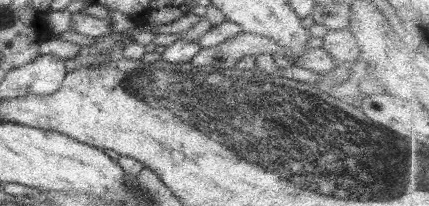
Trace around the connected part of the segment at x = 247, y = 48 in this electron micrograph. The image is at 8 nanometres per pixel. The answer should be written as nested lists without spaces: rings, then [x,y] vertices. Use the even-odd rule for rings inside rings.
[[[245,33],[231,37],[215,45],[215,47],[201,48],[201,51],[190,61],[197,67],[209,65],[215,69],[235,68],[237,61],[245,55],[261,55],[261,53],[283,53],[283,46],[275,40],[254,33]]]

